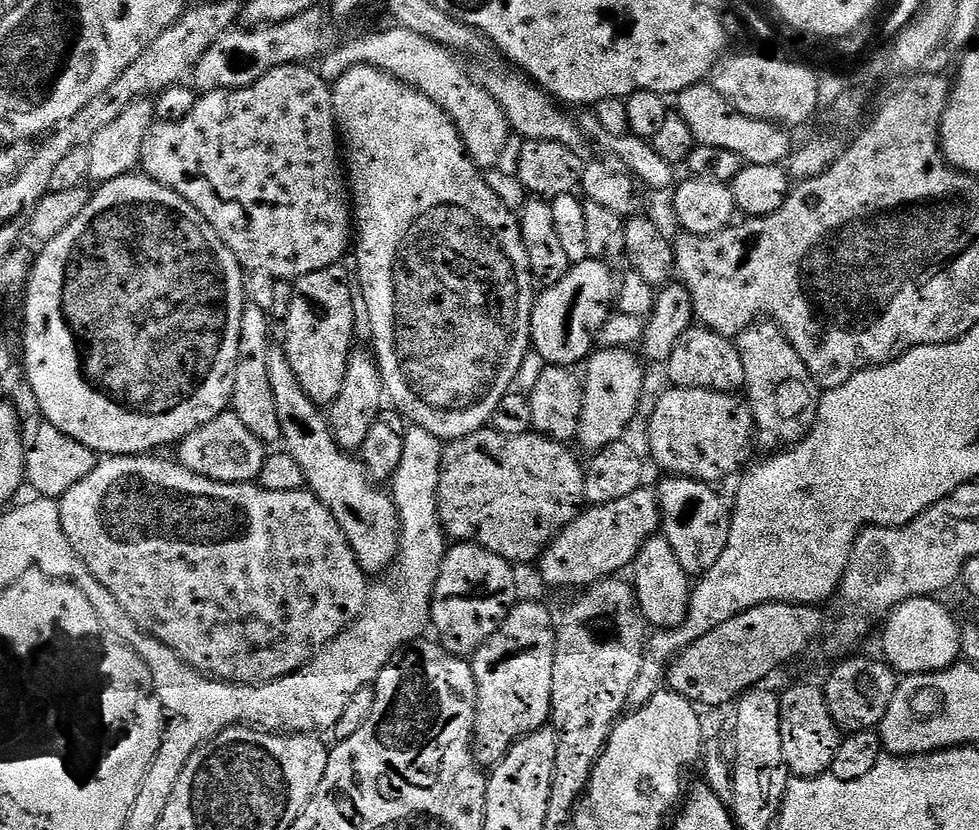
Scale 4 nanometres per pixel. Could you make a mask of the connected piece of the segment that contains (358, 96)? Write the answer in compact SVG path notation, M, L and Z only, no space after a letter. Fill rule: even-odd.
M359 64L350 70L346 70L346 74L342 74L342 78L334 81L331 85L331 90L332 109L336 115L338 140L342 145L343 159L346 161L346 180L350 185L350 204L354 209L354 252L356 248L356 272L354 268L354 276L358 281L359 295L360 292L364 295L362 308L363 311L364 308L368 311L368 324L372 327L373 346L371 345L371 347L374 349L376 363L380 367L387 399L390 401L390 404L392 402L391 407L399 412L409 425L421 428L422 430L430 430L430 434L437 436L441 442L461 440L464 436L469 436L472 432L477 432L480 428L485 427L485 425L491 421L494 410L498 410L498 402L502 402L504 395L513 387L515 376L518 374L519 367L522 366L523 358L530 350L530 341L532 339L532 301L534 299L532 284L534 285L534 277L531 272L530 262L527 260L526 246L523 245L520 221L517 213L504 205L498 198L498 194L494 194L494 190L490 190L490 186L486 186L481 169L477 168L476 163L468 157L468 152L464 148L464 143L458 134L456 124L434 102L430 102L430 98L426 98L426 94L422 94L417 88L412 87L412 85L406 84L403 80L398 80L388 72L384 72L382 69L375 68L369 64Z

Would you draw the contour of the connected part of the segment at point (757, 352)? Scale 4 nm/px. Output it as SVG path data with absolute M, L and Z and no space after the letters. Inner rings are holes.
M757 322L751 324L735 341L742 366L746 370L743 391L755 424L754 440L765 448L765 453L775 454L796 447L808 437L816 421L822 389L806 370L800 355L786 338L779 324Z

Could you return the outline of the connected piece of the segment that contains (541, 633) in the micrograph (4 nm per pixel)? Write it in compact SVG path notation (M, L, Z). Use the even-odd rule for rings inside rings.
M528 600L517 603L504 625L470 657L476 683L476 721L472 753L481 766L495 766L526 734L545 727L552 714L552 687L554 686L554 654L556 653L554 616L544 604Z

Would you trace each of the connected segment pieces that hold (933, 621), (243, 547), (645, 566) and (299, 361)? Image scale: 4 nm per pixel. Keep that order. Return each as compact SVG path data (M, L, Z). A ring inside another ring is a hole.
M915 596L888 613L882 656L897 673L937 672L961 659L961 625L938 601L930 596Z
M141 454L101 459L94 471L59 497L58 503L59 518L62 519L67 541L102 586L110 590L114 598L118 598L118 606L122 606L122 610L134 618L140 629L158 638L158 642L170 646L170 650L177 652L191 668L198 669L205 676L225 680L228 684L273 684L278 678L297 672L335 636L353 624L363 614L368 601L370 580L356 561L350 542L342 534L330 510L326 510L320 499L307 490L275 492L260 487L256 482L223 484L188 472L177 461L170 462L158 459L158 456Z
M660 534L648 539L636 556L632 571L634 571L632 585L636 601L645 621L658 630L678 627L689 612L692 582L679 565L668 540Z
M344 266L314 270L314 274L295 281L290 314L282 322L282 349L290 362L290 370L294 370L306 395L321 406L331 406L338 398L347 362L354 350L352 339L356 336L358 304L352 301L352 292L354 296L354 280Z

